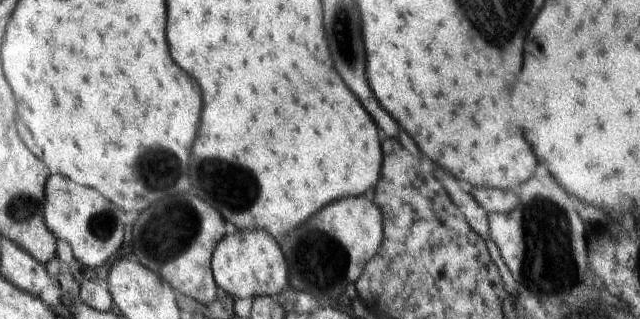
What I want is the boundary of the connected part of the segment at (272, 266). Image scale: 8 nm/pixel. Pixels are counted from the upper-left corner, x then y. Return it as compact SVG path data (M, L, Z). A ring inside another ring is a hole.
M227 221L225 234L212 254L211 268L215 284L236 299L254 296L272 297L289 283L289 270L279 242L263 229L239 230Z

